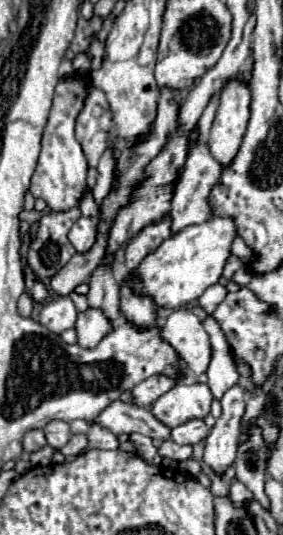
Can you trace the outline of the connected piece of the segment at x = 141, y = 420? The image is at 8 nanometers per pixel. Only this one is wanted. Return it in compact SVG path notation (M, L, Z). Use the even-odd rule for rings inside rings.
M114 400L110 406L106 406L106 410L102 410L102 414L94 418L94 422L108 428L116 436L132 434L132 432L150 438L162 438L162 440L170 436L170 428L158 422L158 418L154 418L150 408L126 404L122 400Z

